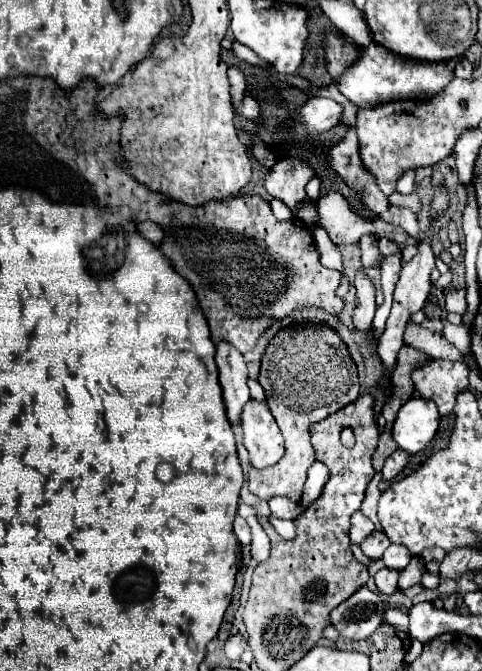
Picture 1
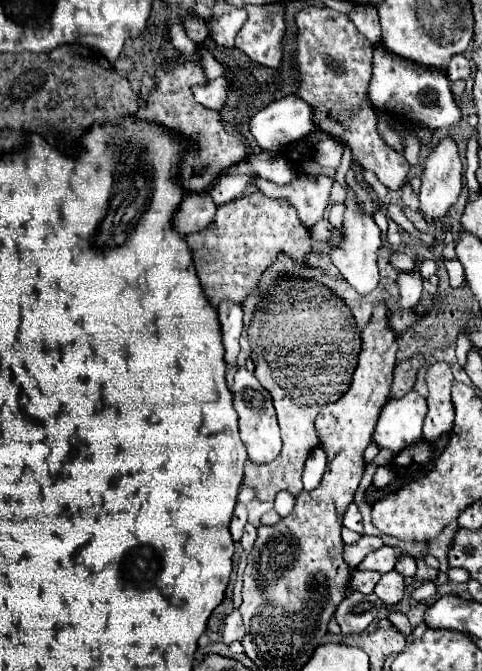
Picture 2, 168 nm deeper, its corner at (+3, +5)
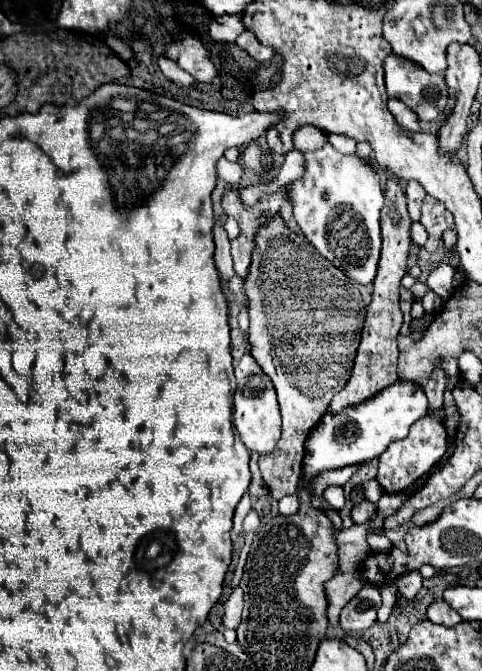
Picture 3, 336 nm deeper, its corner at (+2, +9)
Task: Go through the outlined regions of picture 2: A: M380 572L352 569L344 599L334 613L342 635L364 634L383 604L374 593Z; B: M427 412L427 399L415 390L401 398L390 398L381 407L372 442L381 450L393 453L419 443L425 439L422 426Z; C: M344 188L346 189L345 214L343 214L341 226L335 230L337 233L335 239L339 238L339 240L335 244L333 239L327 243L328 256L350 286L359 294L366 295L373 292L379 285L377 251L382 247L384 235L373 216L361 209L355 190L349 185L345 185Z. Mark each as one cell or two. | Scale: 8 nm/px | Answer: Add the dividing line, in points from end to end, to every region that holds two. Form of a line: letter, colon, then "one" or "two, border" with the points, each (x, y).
A: two, border (373, 593), (366, 594), (360, 591), (353, 591), (344, 597)
B: one
C: one

